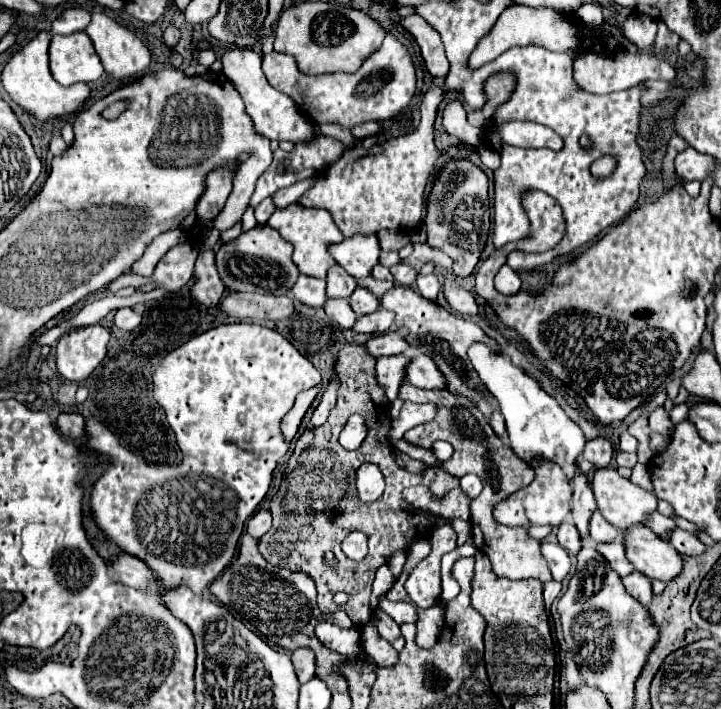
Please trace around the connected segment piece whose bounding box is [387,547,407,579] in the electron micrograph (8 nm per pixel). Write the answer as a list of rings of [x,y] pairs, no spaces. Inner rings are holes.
[[[403,547],[403,549],[399,549],[399,551],[395,551],[391,557],[389,557],[389,569],[391,569],[391,573],[393,573],[393,577],[397,579],[399,577],[399,573],[403,571],[403,565],[405,565],[405,553],[407,553],[407,549]]]

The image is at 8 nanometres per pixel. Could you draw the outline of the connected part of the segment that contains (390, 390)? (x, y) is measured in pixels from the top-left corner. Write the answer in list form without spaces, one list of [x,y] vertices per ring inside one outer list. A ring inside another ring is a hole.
[[[391,355],[391,357],[379,357],[375,363],[375,379],[379,387],[385,391],[389,401],[397,399],[397,389],[403,383],[403,369],[407,365],[405,355]]]

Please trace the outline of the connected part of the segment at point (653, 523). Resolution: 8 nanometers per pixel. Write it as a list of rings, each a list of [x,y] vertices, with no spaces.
[[[653,511],[651,515],[649,515],[649,521],[647,521],[647,527],[651,527],[661,539],[667,539],[667,529],[673,529],[675,527],[675,523],[673,523],[673,519],[669,519],[669,517],[665,517],[665,515],[661,515],[659,511]]]

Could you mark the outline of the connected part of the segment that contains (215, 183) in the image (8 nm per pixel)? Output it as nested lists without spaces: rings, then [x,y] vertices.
[[[219,167],[209,173],[207,189],[195,209],[199,219],[215,219],[219,215],[219,211],[223,209],[229,193],[231,193],[231,171],[229,169],[233,169],[233,167]]]

